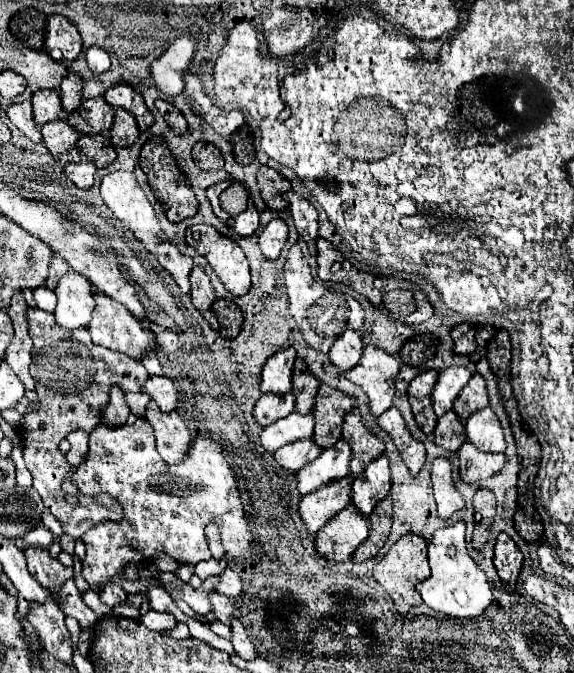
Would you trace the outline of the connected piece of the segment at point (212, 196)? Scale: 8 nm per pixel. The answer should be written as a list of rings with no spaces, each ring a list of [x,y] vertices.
[[[221,181],[221,183],[215,183],[215,185],[211,185],[211,187],[207,189],[207,199],[211,201],[213,209],[217,209],[219,213],[225,213],[225,211],[221,211],[219,195],[221,195],[221,191],[223,191],[223,189],[227,189],[227,187],[229,187],[229,183],[231,183],[231,181]]]

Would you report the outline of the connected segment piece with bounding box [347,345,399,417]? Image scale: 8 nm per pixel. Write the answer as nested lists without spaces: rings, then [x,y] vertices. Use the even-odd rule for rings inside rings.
[[[367,345],[359,365],[347,373],[353,383],[363,387],[371,403],[371,413],[377,417],[391,407],[397,375],[399,363],[375,345]]]

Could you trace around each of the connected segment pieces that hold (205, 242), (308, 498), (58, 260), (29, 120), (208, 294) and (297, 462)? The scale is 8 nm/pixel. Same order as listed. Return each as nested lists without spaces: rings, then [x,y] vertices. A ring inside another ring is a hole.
[[[199,223],[185,231],[185,239],[209,259],[211,267],[233,295],[245,295],[249,291],[249,261],[231,237],[219,233],[211,225]]]
[[[347,475],[319,487],[301,499],[299,513],[311,533],[317,533],[329,519],[333,519],[337,511],[345,509],[351,503],[351,485],[353,477]]]
[[[53,253],[53,259],[51,259],[51,269],[49,269],[49,279],[47,279],[47,287],[49,289],[55,289],[57,287],[57,281],[69,271],[69,265],[65,263],[65,259],[59,255],[59,253]]]
[[[25,99],[21,103],[13,103],[7,109],[7,117],[11,119],[11,123],[25,133],[31,141],[41,141],[41,131],[33,119],[33,107],[31,107],[31,99]]]
[[[193,267],[191,271],[191,301],[193,305],[203,313],[203,317],[209,321],[209,325],[213,329],[219,327],[219,321],[211,309],[211,303],[215,301],[215,289],[205,273],[203,267]]]
[[[305,437],[279,447],[279,451],[275,451],[275,459],[283,469],[287,469],[287,473],[297,473],[303,465],[319,457],[321,451],[323,449],[313,441],[313,437]]]

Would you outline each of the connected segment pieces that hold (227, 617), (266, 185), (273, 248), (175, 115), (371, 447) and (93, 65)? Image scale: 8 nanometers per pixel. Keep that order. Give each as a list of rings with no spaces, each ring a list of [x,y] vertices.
[[[211,593],[211,605],[213,605],[213,613],[217,615],[217,619],[225,625],[231,623],[233,617],[233,603],[229,597],[219,595],[219,593]]]
[[[261,167],[259,173],[257,173],[257,181],[259,181],[259,187],[261,187],[261,197],[269,207],[273,207],[273,197],[283,195],[291,189],[291,181],[283,179],[271,167]]]
[[[271,219],[267,223],[267,227],[261,231],[261,237],[259,237],[259,245],[261,245],[261,251],[267,259],[277,259],[285,241],[287,241],[287,235],[289,235],[289,229],[287,229],[287,223],[283,219]]]
[[[157,101],[155,105],[157,105],[159,113],[165,117],[165,121],[173,127],[173,131],[175,131],[177,135],[183,135],[183,133],[187,131],[187,121],[185,121],[183,113],[181,113],[181,111],[179,111],[173,103],[167,103],[167,101]]]
[[[353,409],[345,417],[343,437],[349,439],[351,449],[353,449],[353,457],[351,457],[351,465],[349,465],[349,471],[353,477],[361,475],[363,469],[367,467],[367,463],[371,463],[377,455],[381,455],[385,451],[385,441],[381,437],[375,437],[365,427],[359,409]]]
[[[89,47],[87,53],[85,53],[85,59],[87,59],[87,65],[91,71],[97,71],[97,73],[103,73],[109,69],[109,53],[101,47]]]

